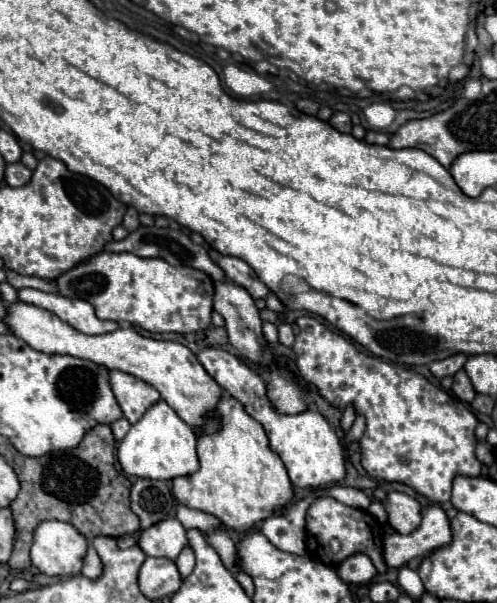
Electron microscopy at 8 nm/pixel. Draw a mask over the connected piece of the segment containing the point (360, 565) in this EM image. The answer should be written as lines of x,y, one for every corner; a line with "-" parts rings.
356,553
354,557
348,557
340,567
338,575
344,583
368,583
376,577
376,569
368,557
362,557
362,553

